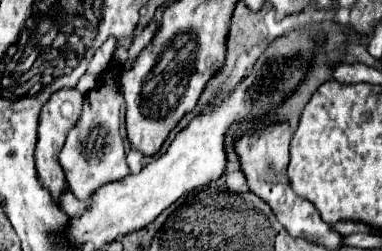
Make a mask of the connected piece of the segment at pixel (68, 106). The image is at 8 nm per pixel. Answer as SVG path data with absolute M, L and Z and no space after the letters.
M63 89L57 91L41 109L39 117L39 141L35 149L35 167L39 173L39 183L53 195L53 201L59 201L61 193L65 191L65 173L59 163L59 153L65 145L65 137L69 129L79 121L83 109L83 95L77 89Z

